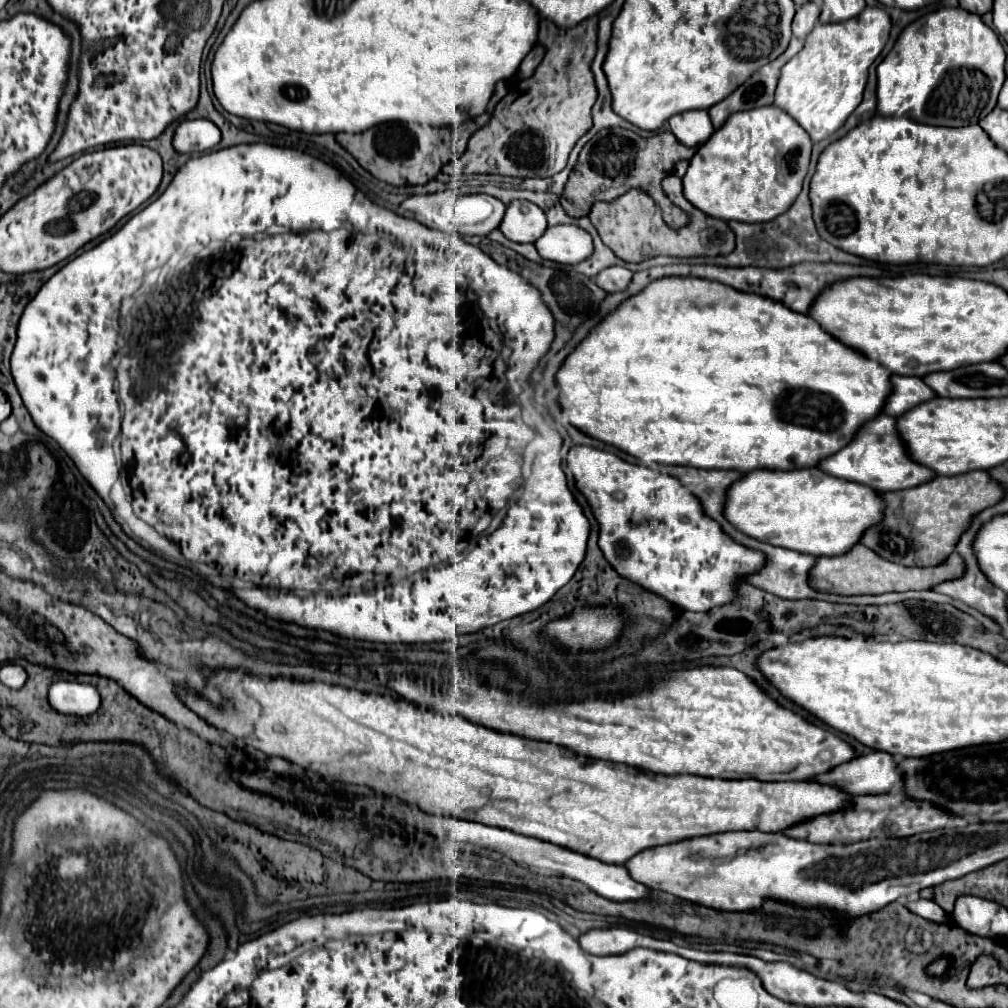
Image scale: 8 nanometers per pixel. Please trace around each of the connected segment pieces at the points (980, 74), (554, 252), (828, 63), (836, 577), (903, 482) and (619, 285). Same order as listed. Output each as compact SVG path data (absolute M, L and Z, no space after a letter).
M945 7L929 13L901 31L893 49L877 67L877 111L881 115L911 117L925 125L975 125L987 117L997 103L997 95L1005 81L1005 59L1005 49L999 37L981 21L979 15L967 13L961 7Z
M557 225L549 227L543 237L537 239L535 247L543 259L563 265L577 265L591 257L593 239L577 225Z
M865 7L857 17L843 23L817 23L803 49L781 69L773 105L785 109L811 135L813 143L829 137L861 103L869 65L883 51L889 31L891 17L881 7Z
M855 545L849 553L837 557L819 557L811 569L811 587L835 595L883 595L891 591L923 591L933 589L939 583L959 579L965 573L965 563L961 555L953 553L943 565L937 567L905 567L895 565L877 553L871 553L865 545Z
M879 415L877 419L863 425L847 447L823 459L819 467L829 475L869 485L881 493L895 489L911 489L911 485L919 485L919 481L931 481L931 477L935 477L931 469L923 469L923 465L915 465L915 461L907 457L903 441L899 441L899 433L895 433L895 417L887 415Z
M609 267L609 269L603 269L595 277L595 283L601 289L605 289L607 293L617 293L617 291L627 289L627 285L631 283L631 277L633 277L633 273L625 267Z

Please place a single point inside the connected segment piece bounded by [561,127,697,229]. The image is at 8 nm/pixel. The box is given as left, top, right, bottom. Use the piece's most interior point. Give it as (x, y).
(615, 160)

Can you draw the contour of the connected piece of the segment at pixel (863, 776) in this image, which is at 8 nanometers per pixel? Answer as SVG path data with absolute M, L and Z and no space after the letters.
M875 751L863 757L855 757L849 763L835 767L829 773L815 777L813 781L833 785L849 795L881 795L889 793L895 785L901 785L903 775L893 755Z

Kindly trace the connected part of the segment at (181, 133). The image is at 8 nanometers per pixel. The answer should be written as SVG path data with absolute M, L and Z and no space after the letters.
M209 119L183 121L173 137L173 147L181 153L209 151L221 141L221 131Z

